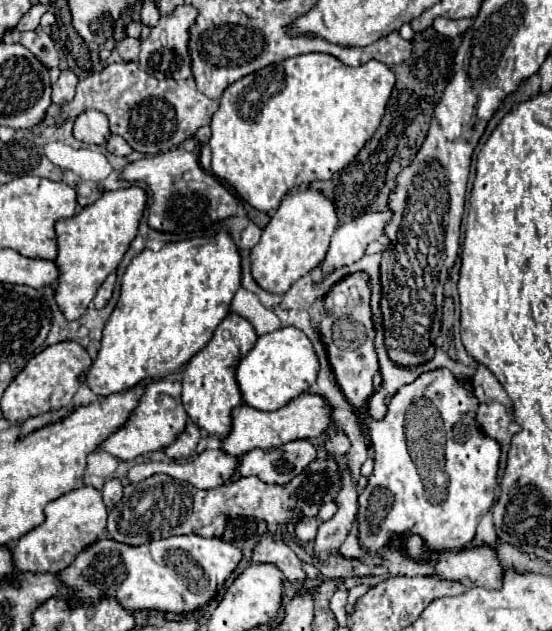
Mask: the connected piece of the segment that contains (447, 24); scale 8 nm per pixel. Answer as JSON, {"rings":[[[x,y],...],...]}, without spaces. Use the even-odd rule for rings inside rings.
{"rings":[[[436,17],[434,23],[432,23],[432,27],[434,27],[440,35],[456,37],[456,35],[460,35],[460,33],[464,33],[464,31],[468,29],[470,21],[472,21],[472,19],[456,19],[456,21],[452,21],[452,19],[444,19],[444,17]]]}

